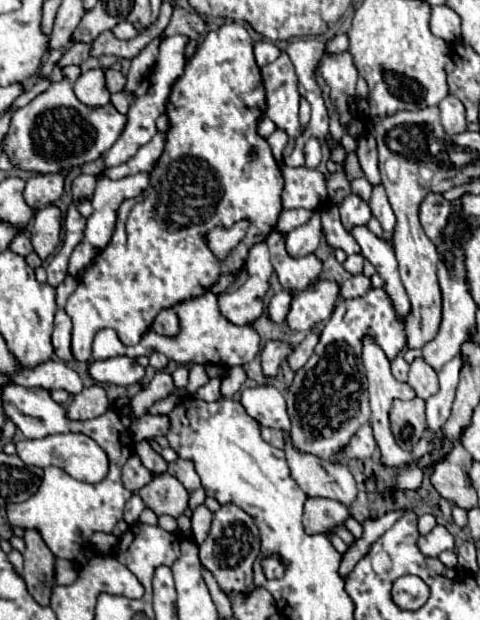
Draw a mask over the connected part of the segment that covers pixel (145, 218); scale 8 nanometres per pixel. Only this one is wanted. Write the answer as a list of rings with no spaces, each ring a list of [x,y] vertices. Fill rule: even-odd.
[[[224,23],[216,31],[206,33],[206,37],[198,43],[194,55],[186,59],[184,73],[174,83],[174,95],[168,97],[166,115],[170,119],[170,127],[166,131],[164,153],[150,173],[152,191],[148,191],[146,197],[134,197],[122,203],[110,243],[96,255],[88,269],[78,273],[78,287],[66,301],[66,313],[70,315],[74,325],[74,359],[90,361],[92,339],[104,327],[114,329],[124,345],[136,345],[142,333],[148,331],[160,309],[198,297],[210,291],[210,285],[216,285],[218,277],[222,277],[224,273],[232,275],[240,271],[250,247],[264,241],[268,233],[272,233],[282,213],[280,195],[284,179],[272,157],[270,145],[256,131],[258,119],[266,109],[266,97],[260,67],[254,61],[252,43],[254,41],[244,25]],[[240,219],[250,219],[246,237],[226,261],[216,261],[216,257],[200,237],[218,225],[232,227]]]

